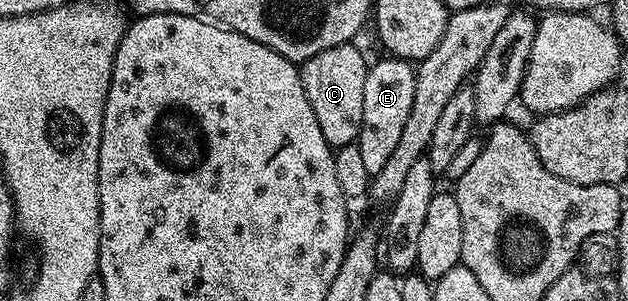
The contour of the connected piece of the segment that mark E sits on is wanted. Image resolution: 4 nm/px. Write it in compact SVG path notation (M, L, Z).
M393 56L383 57L383 62L378 62L369 67L364 80L364 116L362 127L358 133L356 144L360 148L360 161L364 168L368 168L371 176L380 172L384 164L392 157L392 151L396 149L400 141L400 132L404 132L404 124L408 121L408 112L412 112L412 92L416 92L416 80L414 79L415 67L411 63Z

